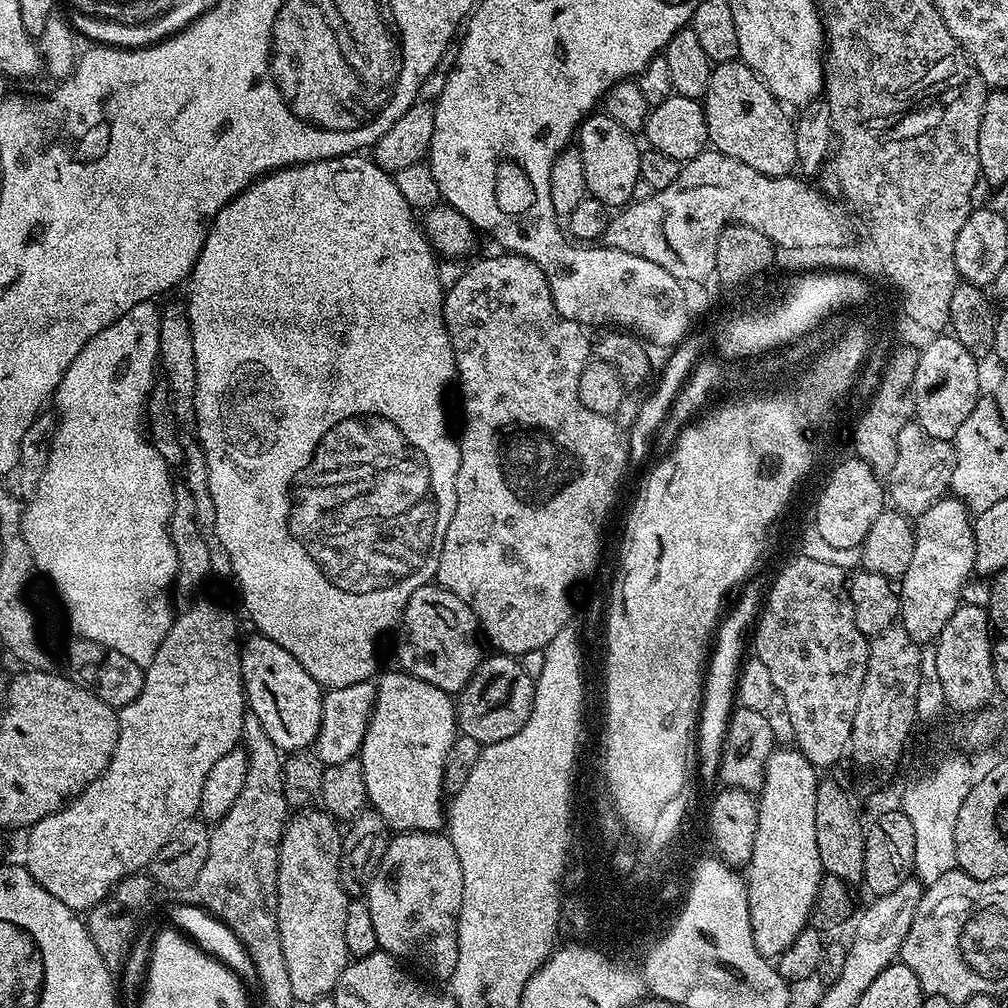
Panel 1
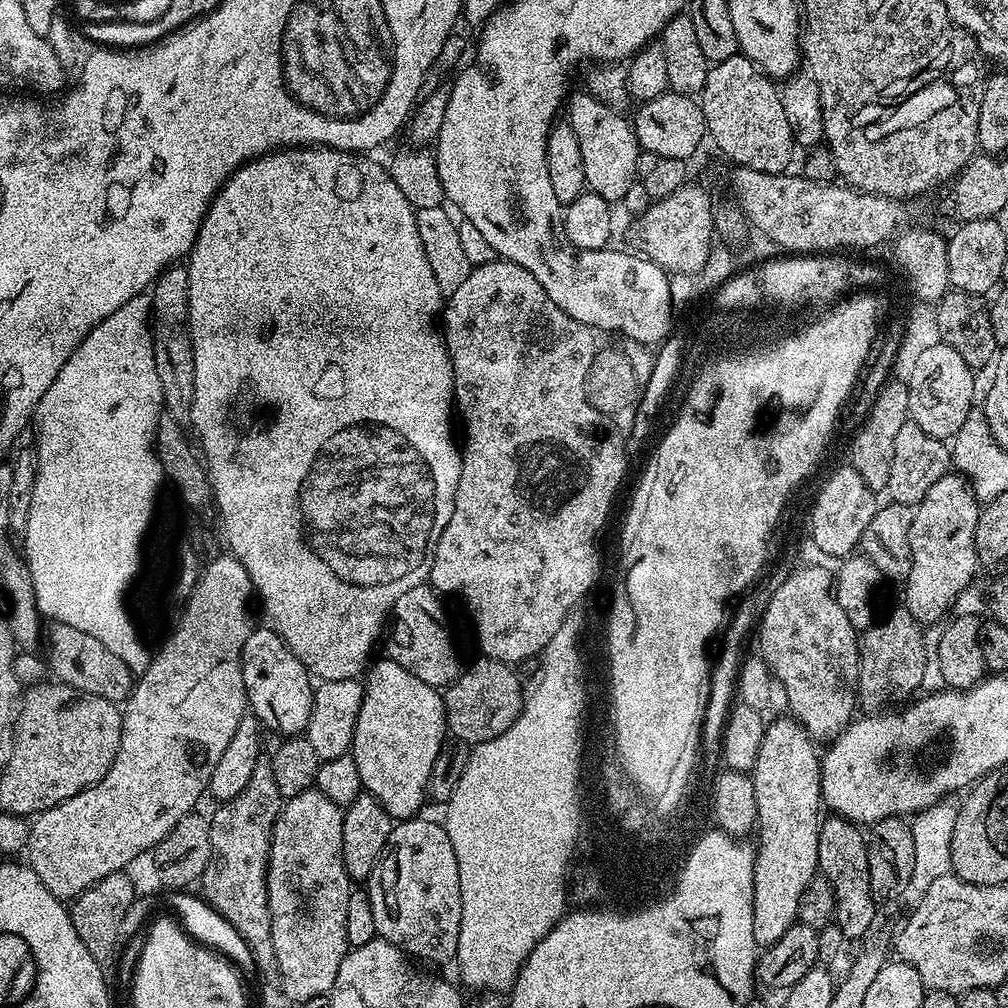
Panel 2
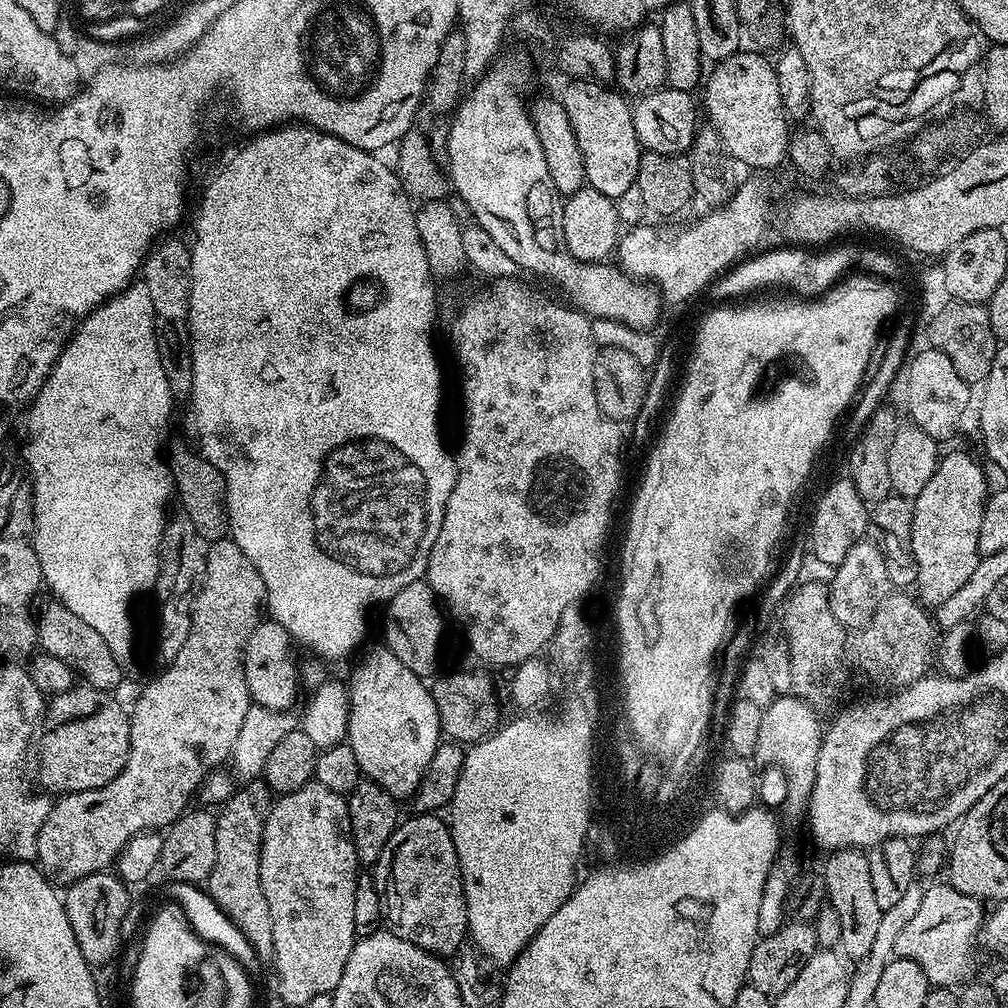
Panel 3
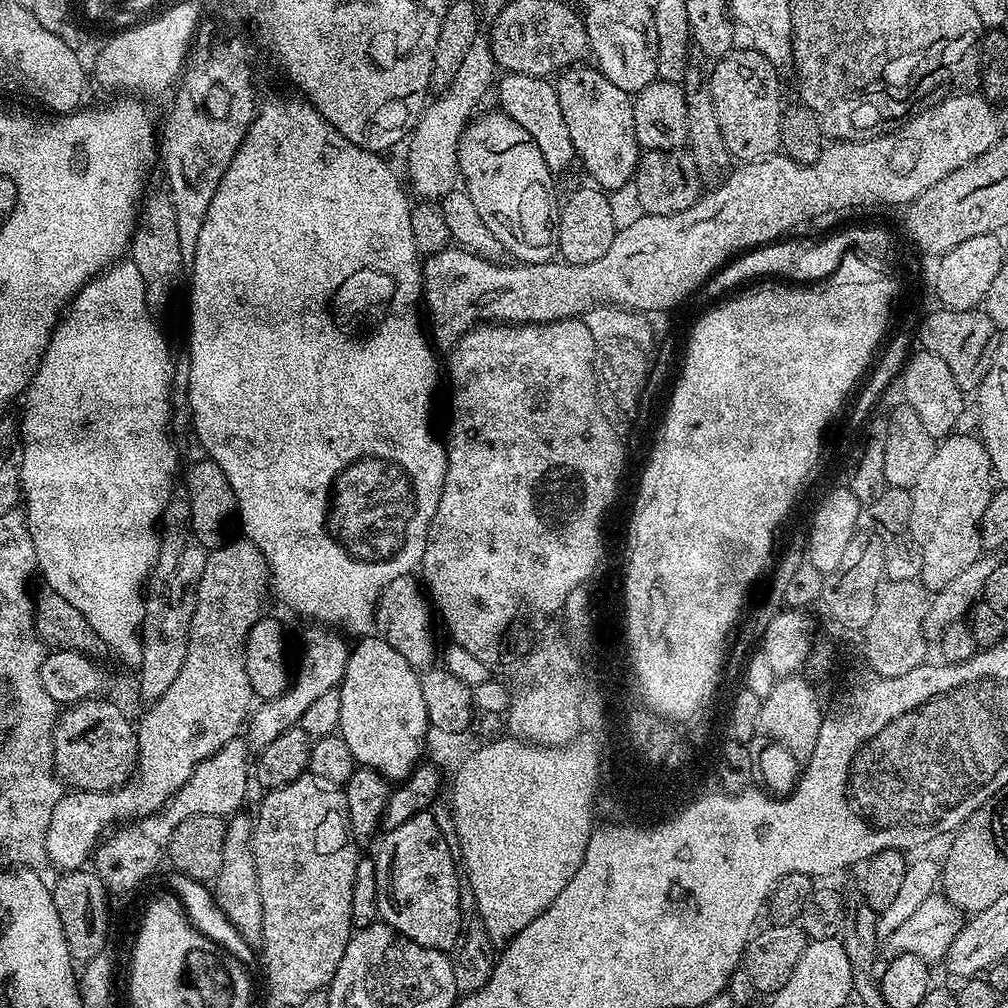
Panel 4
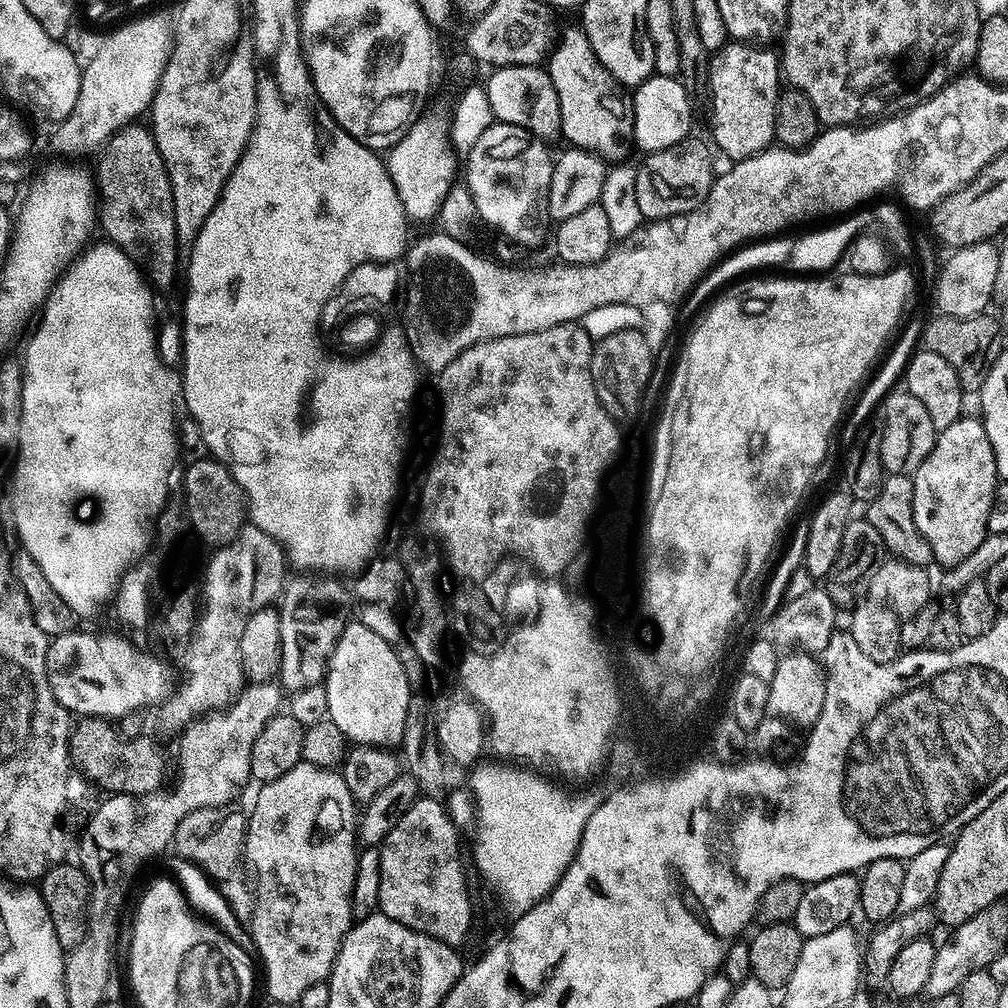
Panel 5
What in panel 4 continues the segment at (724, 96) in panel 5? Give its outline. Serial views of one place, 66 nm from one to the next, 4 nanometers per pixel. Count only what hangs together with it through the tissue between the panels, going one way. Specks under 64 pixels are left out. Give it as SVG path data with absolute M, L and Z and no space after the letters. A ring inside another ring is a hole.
M737 46L725 56L715 61L710 68L710 83L714 110L718 118L718 126L722 126L722 138L726 142L728 152L737 161L751 162L763 160L771 156L781 147L780 145L780 120L782 103L780 104L780 79L781 73L765 58L754 46Z

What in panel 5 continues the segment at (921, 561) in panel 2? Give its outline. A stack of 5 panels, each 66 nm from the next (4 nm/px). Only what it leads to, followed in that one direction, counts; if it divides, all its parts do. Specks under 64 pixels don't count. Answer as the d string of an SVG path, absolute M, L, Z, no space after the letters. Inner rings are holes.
M961 418L955 420L950 426L937 431L936 441L930 454L912 476L914 522L918 526L922 538L926 538L926 542L930 546L933 561L943 564L945 568L952 568L956 563L969 557L974 550L978 549L978 546L981 546L989 534L990 506L994 502L997 483L994 450L990 446L990 438L986 438L986 430L979 419Z

